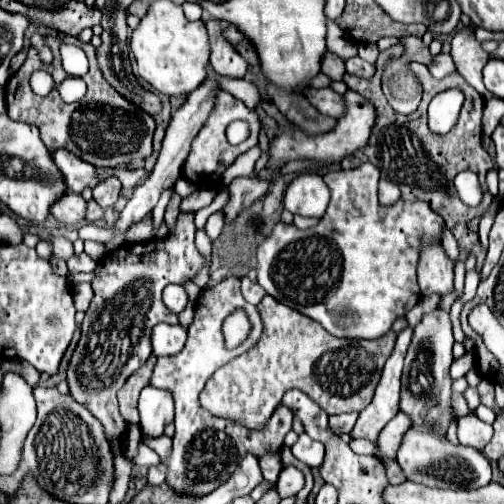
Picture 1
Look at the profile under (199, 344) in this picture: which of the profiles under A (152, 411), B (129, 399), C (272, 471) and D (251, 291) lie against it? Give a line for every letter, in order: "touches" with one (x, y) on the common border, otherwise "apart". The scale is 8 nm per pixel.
A: touches (170, 394)
B: touches (152, 371)
C: touches (269, 451)
D: touches (243, 296)

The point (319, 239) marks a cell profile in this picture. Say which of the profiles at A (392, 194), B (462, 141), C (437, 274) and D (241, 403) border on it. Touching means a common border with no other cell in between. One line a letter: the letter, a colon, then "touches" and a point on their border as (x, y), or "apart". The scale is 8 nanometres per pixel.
A: touches (379, 200)
B: touches (428, 206)
C: touches (417, 264)
D: touches (321, 324)

